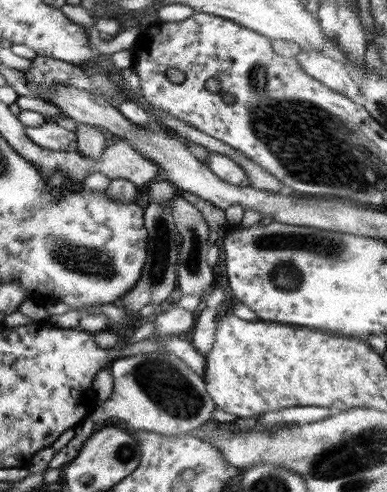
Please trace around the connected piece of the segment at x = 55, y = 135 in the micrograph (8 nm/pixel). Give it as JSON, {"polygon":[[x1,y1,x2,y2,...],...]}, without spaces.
{"polygon":[[45,121,37,127,26,127,24,131,38,146,59,151,77,149,76,133,59,124]]}

